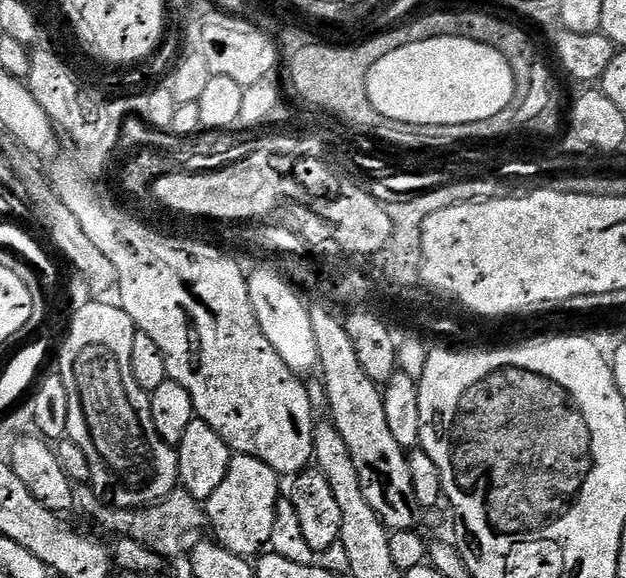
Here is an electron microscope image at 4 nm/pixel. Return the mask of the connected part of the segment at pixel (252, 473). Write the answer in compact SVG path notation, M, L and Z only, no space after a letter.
M235 454L228 465L228 473L224 473L224 481L220 481L216 493L212 493L212 497L204 501L209 530L214 530L213 538L232 553L243 557L257 556L269 544L272 537L272 525L276 521L276 509L280 498L278 483L280 476L272 469L272 465L251 455Z

